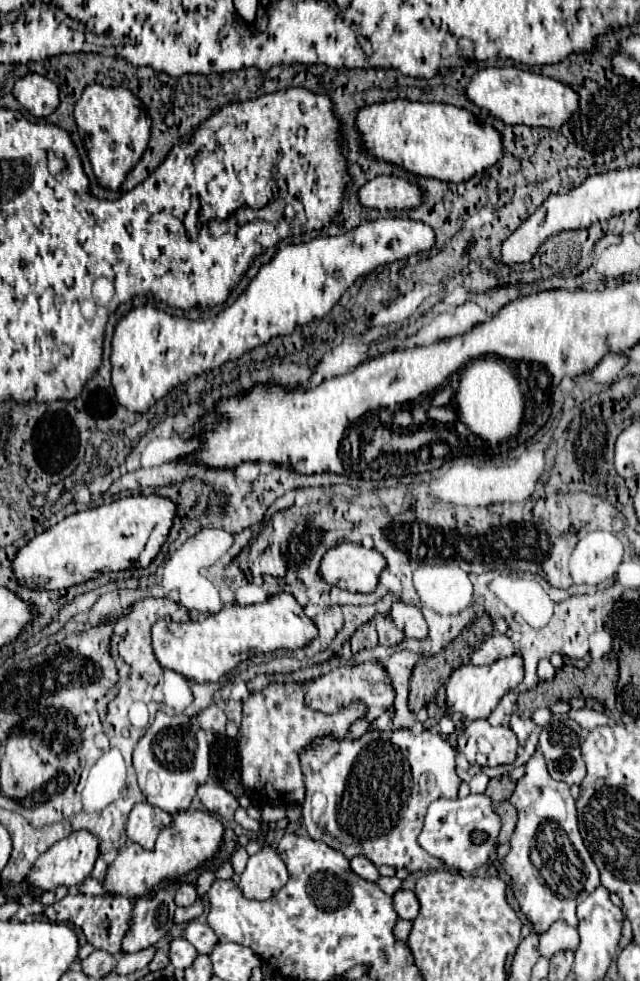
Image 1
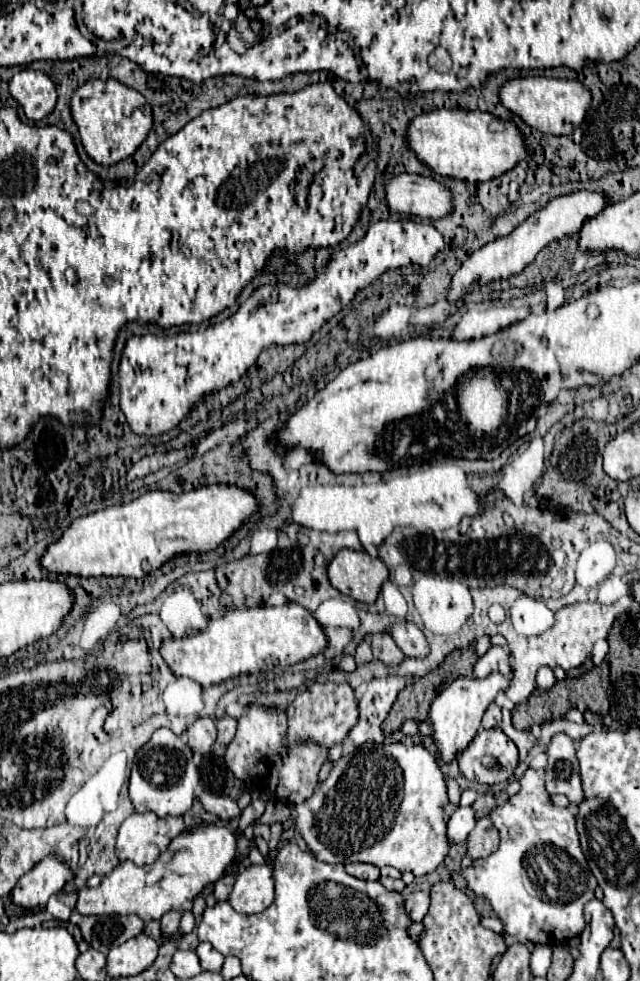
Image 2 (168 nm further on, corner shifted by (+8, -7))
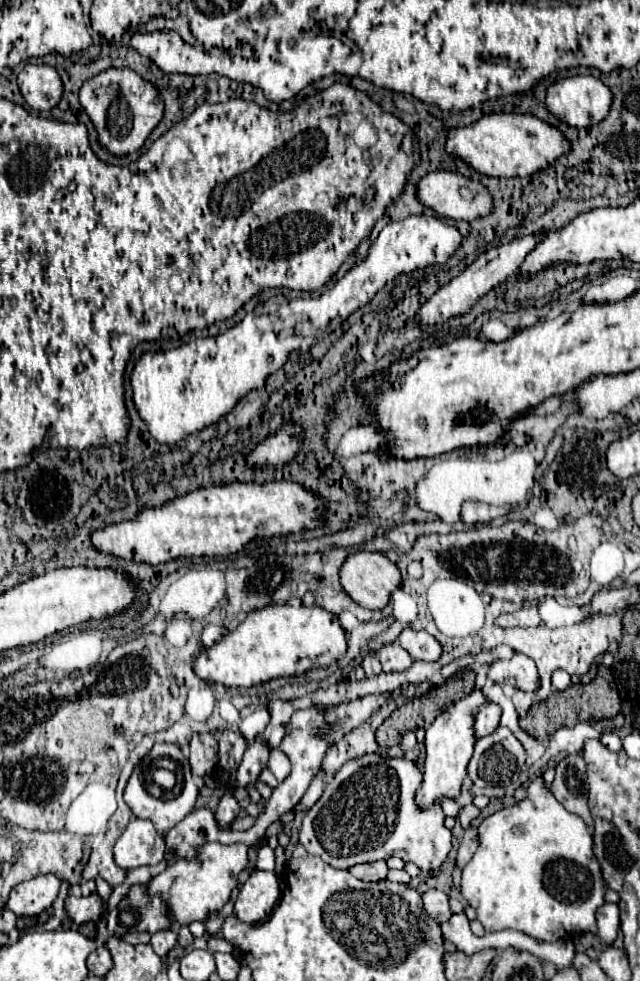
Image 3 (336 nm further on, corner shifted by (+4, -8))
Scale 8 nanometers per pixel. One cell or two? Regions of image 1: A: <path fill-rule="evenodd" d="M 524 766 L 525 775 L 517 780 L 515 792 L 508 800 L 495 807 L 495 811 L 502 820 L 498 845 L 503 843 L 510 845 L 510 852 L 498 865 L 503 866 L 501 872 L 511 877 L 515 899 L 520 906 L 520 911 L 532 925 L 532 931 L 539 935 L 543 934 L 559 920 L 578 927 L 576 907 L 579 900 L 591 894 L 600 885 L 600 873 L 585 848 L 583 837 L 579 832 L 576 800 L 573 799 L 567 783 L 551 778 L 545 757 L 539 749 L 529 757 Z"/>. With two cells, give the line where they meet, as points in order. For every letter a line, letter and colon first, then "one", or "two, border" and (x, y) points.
A: two, border (508, 799), (517, 812), (517, 821), (508, 843)

